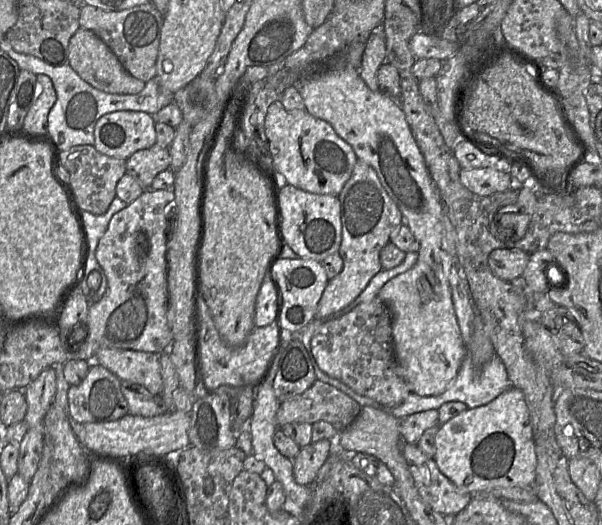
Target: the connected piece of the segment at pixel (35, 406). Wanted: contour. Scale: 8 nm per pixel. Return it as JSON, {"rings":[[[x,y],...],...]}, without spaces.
{"rings":[[[53,367],[44,369],[23,391],[27,402],[24,421],[28,429],[42,426],[56,395],[55,369]]]}

